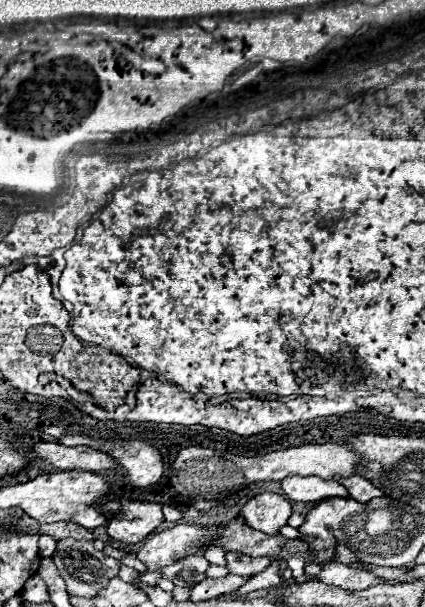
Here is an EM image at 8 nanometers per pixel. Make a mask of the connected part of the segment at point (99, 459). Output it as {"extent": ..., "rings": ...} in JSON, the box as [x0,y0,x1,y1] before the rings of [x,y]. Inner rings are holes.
{"extent":[32,442,118,472],"rings":[[[40,442],[32,446],[32,450],[44,458],[48,464],[52,464],[58,470],[90,470],[90,472],[106,472],[114,470],[118,462],[100,450],[94,450],[90,446],[64,446],[60,442]]]}

